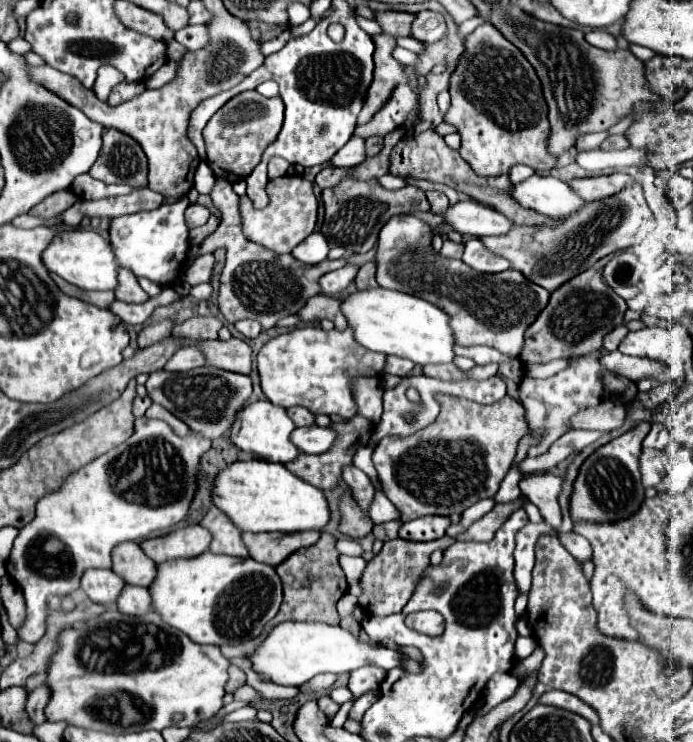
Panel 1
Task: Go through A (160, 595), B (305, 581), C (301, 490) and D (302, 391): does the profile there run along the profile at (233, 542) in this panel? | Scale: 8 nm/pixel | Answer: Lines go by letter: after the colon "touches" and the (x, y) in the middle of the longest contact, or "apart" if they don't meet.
A: touches (227, 554)
B: apart
C: touches (228, 517)
D: apart

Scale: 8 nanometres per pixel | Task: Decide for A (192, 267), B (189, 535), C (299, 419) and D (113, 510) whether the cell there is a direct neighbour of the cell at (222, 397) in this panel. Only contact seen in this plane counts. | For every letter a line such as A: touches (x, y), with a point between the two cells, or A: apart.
A: apart
B: apart
C: apart
D: touches (201, 436)

